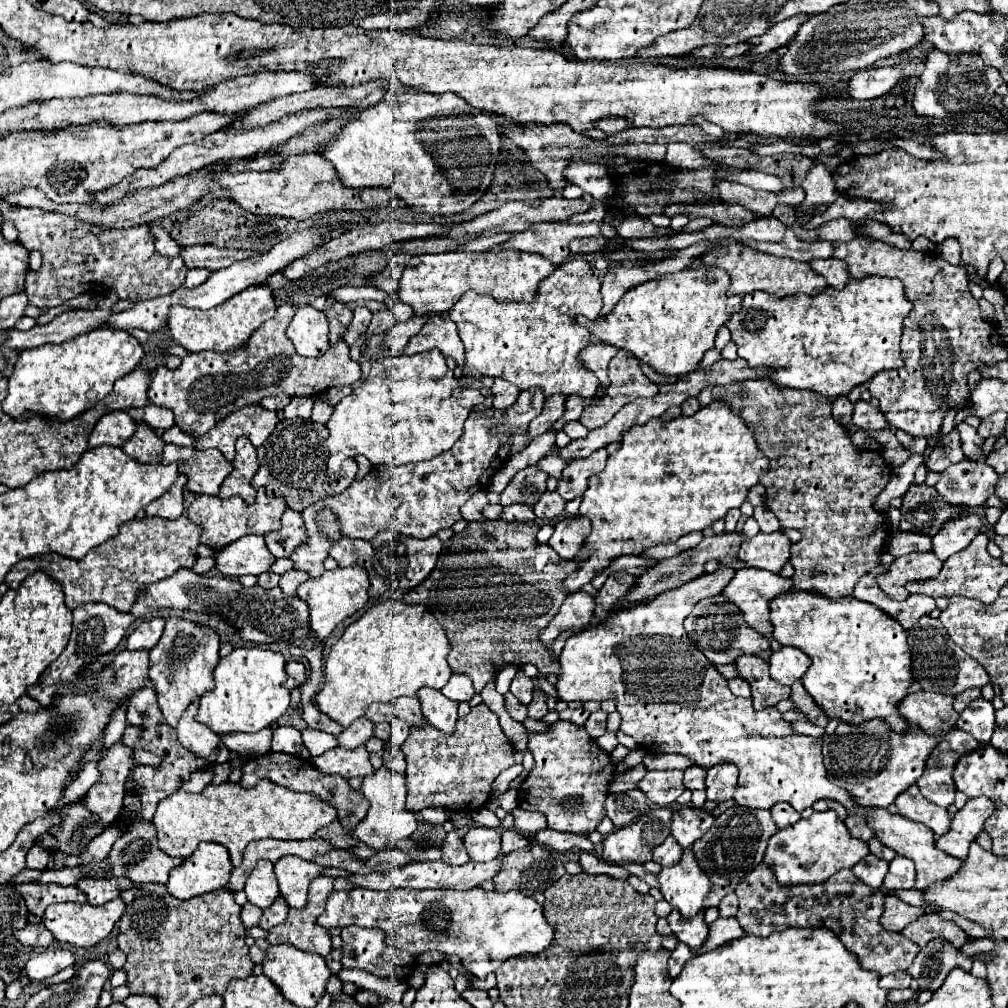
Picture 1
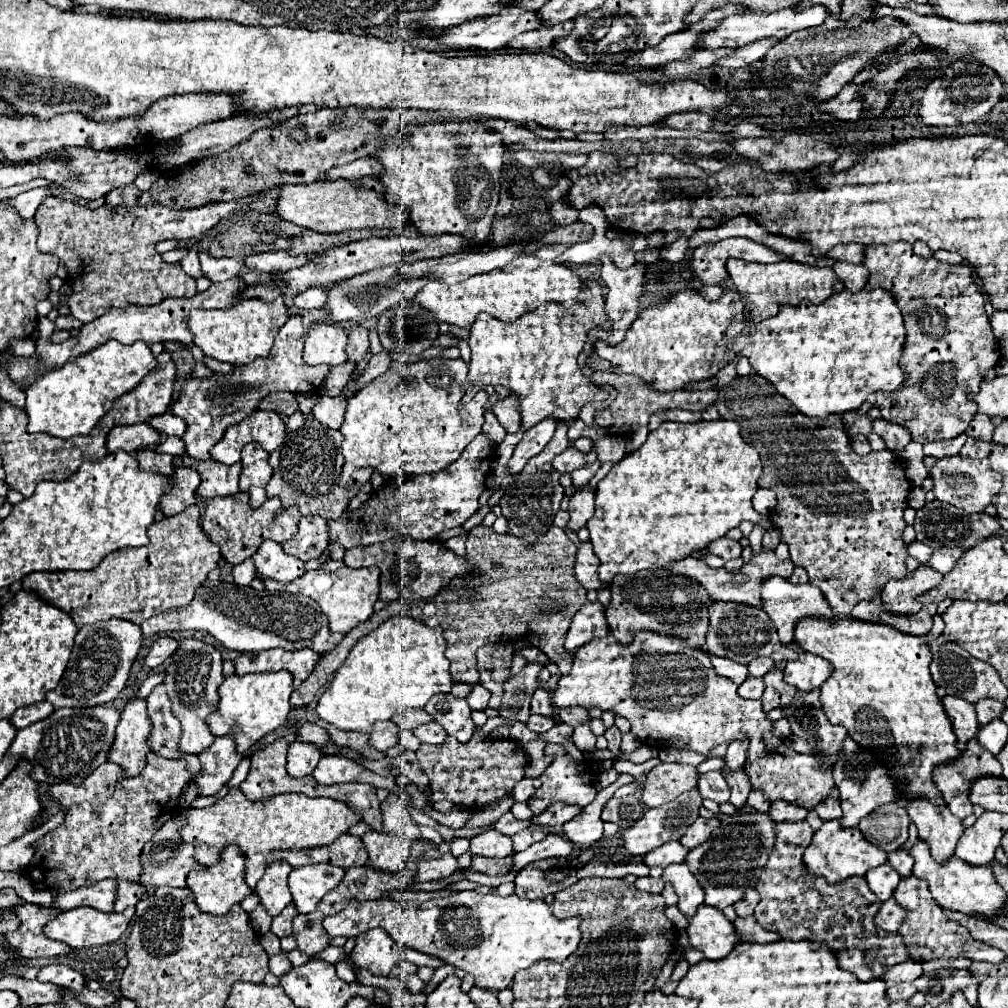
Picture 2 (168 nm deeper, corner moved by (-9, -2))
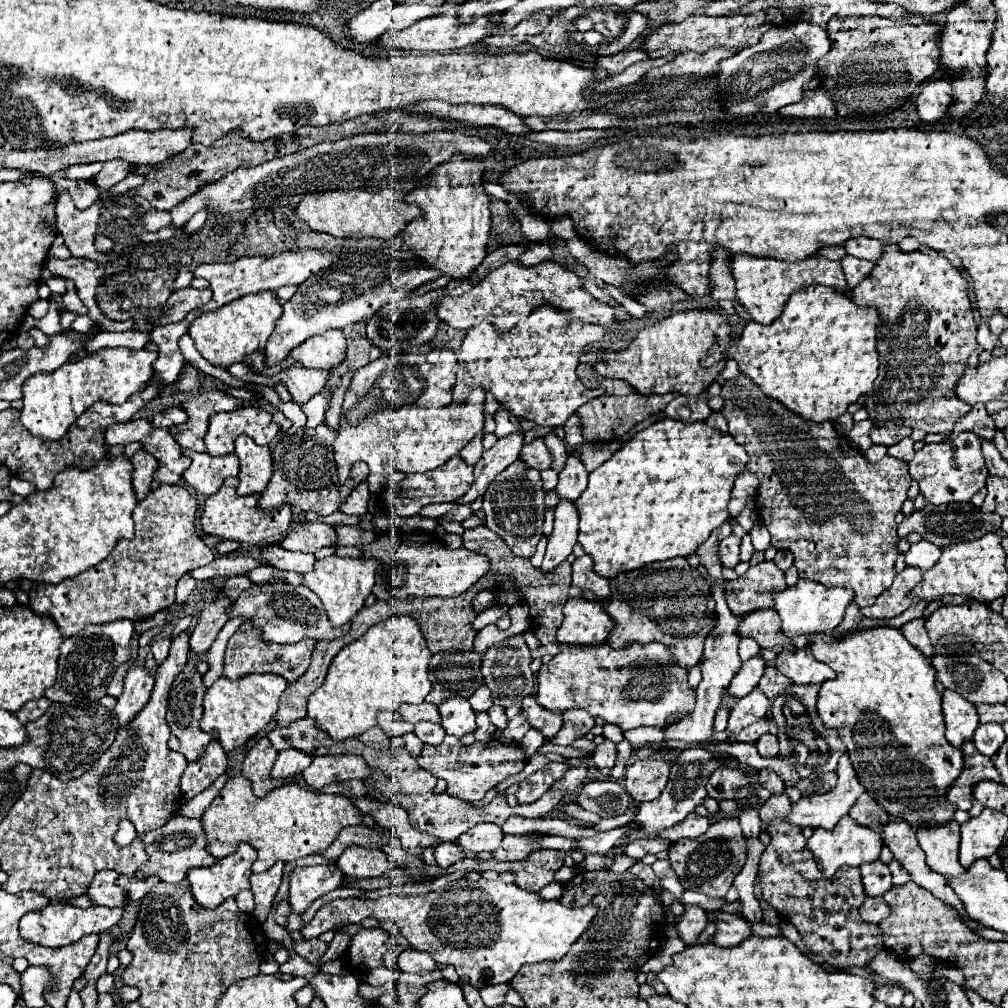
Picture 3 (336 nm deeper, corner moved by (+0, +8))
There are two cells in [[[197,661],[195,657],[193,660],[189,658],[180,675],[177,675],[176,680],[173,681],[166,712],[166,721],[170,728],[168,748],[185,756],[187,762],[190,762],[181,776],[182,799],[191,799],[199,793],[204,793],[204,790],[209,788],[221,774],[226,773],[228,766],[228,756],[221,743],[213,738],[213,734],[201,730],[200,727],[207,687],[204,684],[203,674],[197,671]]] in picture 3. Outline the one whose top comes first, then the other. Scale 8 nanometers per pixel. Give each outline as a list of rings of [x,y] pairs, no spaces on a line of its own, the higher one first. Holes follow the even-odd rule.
[[[188,659],[185,667],[182,668],[180,675],[177,675],[176,680],[169,692],[168,706],[166,712],[167,725],[170,728],[170,738],[168,741],[168,748],[174,752],[185,756],[187,762],[195,762],[204,755],[204,750],[209,743],[212,743],[213,734],[201,730],[200,720],[203,717],[203,702],[207,687],[204,684],[203,674],[197,671],[198,660]]]
[[[212,740],[204,750],[204,755],[189,763],[181,776],[182,799],[191,799],[209,788],[221,774],[226,773],[228,756],[218,740]]]

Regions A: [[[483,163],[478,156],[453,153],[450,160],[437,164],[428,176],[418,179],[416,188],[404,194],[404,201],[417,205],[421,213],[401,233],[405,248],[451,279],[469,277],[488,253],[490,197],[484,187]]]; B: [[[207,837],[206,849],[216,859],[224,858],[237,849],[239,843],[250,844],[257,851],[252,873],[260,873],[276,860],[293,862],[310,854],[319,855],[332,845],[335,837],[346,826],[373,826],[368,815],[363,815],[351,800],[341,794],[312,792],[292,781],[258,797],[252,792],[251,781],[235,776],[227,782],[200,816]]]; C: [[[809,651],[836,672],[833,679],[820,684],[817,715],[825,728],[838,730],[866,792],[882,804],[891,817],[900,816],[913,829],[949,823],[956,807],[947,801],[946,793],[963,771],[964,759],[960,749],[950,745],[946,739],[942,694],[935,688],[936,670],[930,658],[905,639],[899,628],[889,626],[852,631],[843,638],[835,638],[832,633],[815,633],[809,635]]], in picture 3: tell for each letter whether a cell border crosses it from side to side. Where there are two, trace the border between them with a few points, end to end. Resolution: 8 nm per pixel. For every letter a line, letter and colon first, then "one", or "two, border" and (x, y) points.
A: one
B: one
C: one

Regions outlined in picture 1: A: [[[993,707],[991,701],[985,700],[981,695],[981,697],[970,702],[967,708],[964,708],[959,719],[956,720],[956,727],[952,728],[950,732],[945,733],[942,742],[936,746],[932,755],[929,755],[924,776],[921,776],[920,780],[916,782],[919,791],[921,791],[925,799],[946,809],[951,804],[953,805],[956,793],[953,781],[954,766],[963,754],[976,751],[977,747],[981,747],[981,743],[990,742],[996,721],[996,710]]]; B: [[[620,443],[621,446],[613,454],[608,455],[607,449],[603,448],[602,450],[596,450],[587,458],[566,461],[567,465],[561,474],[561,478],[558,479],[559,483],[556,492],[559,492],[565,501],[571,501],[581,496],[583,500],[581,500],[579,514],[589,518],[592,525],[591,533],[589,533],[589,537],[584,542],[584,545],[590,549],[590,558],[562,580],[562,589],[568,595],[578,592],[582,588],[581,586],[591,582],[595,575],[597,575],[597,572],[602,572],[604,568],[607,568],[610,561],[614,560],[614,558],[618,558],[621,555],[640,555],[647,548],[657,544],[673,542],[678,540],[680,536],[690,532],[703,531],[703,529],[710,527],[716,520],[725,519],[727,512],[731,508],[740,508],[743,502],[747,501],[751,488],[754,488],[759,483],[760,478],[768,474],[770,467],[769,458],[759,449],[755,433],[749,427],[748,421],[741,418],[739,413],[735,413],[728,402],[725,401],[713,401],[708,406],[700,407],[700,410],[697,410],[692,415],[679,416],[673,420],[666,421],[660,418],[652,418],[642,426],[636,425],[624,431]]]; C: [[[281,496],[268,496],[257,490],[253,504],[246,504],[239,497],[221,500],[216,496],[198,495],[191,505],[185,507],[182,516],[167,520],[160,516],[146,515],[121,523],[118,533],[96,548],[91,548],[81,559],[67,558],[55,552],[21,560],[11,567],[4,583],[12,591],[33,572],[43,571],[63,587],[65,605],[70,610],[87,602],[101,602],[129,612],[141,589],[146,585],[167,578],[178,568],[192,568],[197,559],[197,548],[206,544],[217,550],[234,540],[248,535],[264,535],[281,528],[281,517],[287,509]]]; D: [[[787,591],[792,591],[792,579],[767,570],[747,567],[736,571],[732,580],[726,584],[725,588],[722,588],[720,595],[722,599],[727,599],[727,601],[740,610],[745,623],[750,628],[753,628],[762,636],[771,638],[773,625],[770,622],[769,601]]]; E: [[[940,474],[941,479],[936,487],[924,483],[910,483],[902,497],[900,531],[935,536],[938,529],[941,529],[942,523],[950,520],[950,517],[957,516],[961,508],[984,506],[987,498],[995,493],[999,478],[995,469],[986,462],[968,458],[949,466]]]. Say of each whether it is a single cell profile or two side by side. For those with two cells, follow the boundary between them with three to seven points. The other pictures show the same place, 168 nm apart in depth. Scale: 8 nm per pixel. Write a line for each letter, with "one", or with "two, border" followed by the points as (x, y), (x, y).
A: two, border (955, 727), (966, 731), (980, 743)
B: two, border (608, 455), (605, 465), (588, 479), (587, 487), (582, 496)
C: two, border (185, 512), (200, 528), (200, 543)
D: one
E: two, border (936, 487), (935, 489), (946, 502), (960, 508)

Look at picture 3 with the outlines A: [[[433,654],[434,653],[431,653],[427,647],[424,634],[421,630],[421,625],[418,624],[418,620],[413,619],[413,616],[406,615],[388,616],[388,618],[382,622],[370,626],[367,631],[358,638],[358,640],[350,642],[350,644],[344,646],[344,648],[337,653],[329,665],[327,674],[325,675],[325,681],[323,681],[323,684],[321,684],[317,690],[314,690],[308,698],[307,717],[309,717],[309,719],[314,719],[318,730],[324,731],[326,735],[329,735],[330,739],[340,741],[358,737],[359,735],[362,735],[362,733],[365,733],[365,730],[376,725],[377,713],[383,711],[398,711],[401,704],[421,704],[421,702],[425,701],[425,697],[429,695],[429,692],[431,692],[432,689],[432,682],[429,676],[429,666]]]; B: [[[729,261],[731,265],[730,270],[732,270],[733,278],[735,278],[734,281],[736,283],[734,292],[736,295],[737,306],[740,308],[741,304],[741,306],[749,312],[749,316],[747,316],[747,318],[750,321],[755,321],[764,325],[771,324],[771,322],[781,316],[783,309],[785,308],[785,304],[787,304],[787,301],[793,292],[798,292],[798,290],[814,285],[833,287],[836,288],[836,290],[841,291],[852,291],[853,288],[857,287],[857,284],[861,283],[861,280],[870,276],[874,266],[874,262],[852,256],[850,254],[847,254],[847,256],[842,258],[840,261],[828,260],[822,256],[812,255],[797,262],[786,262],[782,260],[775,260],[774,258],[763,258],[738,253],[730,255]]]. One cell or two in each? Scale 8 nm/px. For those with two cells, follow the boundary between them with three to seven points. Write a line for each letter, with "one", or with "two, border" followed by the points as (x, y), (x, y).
A: one
B: two, border (840, 261), (843, 276), (848, 290)

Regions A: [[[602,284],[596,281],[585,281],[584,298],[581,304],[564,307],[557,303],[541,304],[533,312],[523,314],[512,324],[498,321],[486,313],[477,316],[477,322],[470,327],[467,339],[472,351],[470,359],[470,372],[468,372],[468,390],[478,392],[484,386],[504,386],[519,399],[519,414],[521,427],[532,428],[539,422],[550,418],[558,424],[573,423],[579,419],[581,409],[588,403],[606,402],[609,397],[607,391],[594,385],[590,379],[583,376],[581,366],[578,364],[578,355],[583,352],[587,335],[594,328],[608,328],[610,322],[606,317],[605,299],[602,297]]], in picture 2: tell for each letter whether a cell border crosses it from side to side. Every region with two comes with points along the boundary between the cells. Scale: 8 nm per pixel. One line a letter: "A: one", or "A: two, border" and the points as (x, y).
A: one

